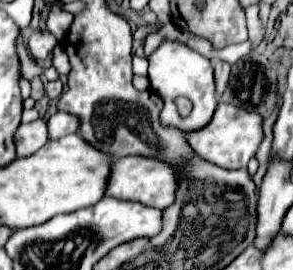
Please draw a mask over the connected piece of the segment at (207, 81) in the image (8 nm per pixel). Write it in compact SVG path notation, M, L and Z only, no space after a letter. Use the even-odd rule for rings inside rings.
M163 42L151 56L149 56L149 82L151 90L157 92L163 102L173 102L177 96L185 96L193 102L193 110L187 118L179 118L173 128L181 130L183 134L189 134L193 130L201 130L201 126L207 126L211 122L215 110L217 110L217 98L215 98L215 80L213 80L213 62L193 48L179 44L179 42Z

